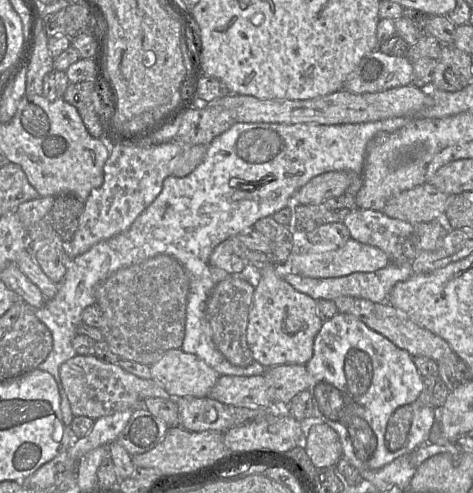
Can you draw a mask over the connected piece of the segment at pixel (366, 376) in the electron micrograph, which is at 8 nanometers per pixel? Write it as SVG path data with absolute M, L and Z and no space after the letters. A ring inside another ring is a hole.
M338 312L324 321L314 339L313 356L305 366L309 376L307 390L313 402L311 423L326 423L330 426L339 436L343 457L358 470L378 470L400 456L410 455L429 442L431 431L437 421L437 409L424 406L413 414L405 445L396 451L387 448L385 432L389 418L398 407L412 404L418 399L424 387L424 380L414 364L413 357L407 351L370 329L357 317Z

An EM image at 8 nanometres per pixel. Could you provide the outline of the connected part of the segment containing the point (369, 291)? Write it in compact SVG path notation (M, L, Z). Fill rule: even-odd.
M390 263L387 267L374 272L355 272L346 276L331 278L311 278L300 274L284 271L282 276L296 290L317 300L332 300L341 296L363 298L375 303L386 302L393 287L398 282L406 281L412 273L412 263Z

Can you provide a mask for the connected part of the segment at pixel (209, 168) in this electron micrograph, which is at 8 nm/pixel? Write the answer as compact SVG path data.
M401 116L372 122L332 125L319 123L236 122L210 142L204 160L190 174L185 177L167 176L163 181L160 194L126 231L98 242L88 251L76 257L64 254L66 274L62 282L58 284L56 295L46 300L42 307L35 310L36 317L49 329L53 339L51 352L38 365L37 369L50 373L57 383L64 424L71 425L75 416L71 411L68 397L64 391L59 369L64 362L77 355L72 346L72 340L77 335L78 326L80 323L83 323L81 318L83 310L96 303L94 296L96 286L115 271L160 254L176 258L184 266L190 278L186 306L185 335L181 349L205 361L220 376L263 375L266 368L256 361L253 361L247 367L232 365L215 347L212 341L212 330L206 316L206 303L214 286L231 276L226 271L214 268L209 264L212 251L226 239L249 229L254 229L253 226L259 219L272 216L277 211L292 205L294 193L313 177L332 171L345 171L353 175L361 175L365 156L371 142L380 135L397 131L412 119L412 116Z

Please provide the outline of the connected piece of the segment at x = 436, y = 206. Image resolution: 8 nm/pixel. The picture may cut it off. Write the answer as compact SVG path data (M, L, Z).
M426 182L391 198L381 211L391 218L410 223L430 222L445 216L449 198Z

